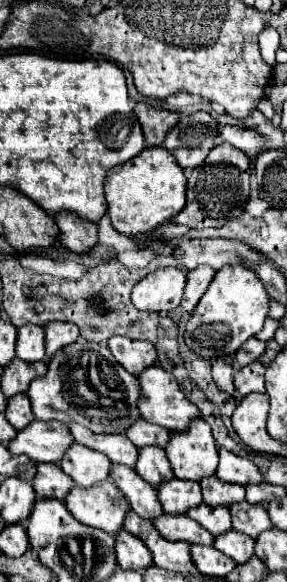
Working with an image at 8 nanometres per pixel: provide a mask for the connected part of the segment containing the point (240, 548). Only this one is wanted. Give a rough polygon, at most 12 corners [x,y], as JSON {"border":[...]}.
{"border":[[231,530],[213,546],[237,564],[255,554],[255,540]]}

